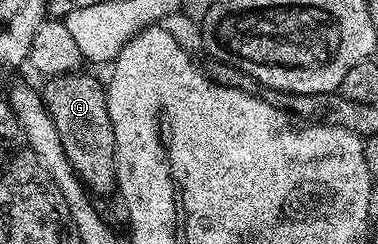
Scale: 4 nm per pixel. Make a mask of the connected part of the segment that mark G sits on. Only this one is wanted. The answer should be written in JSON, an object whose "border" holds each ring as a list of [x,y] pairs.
{"border":[[[76,71],[50,76],[44,83],[45,89],[40,95],[45,100],[47,111],[51,115],[51,123],[55,123],[55,131],[59,131],[59,143],[63,143],[63,151],[71,163],[73,172],[81,178],[81,184],[90,194],[109,193],[118,188],[117,183],[117,148],[115,147],[115,131],[111,123],[111,115],[107,111],[106,86],[101,85],[89,73]]]}

